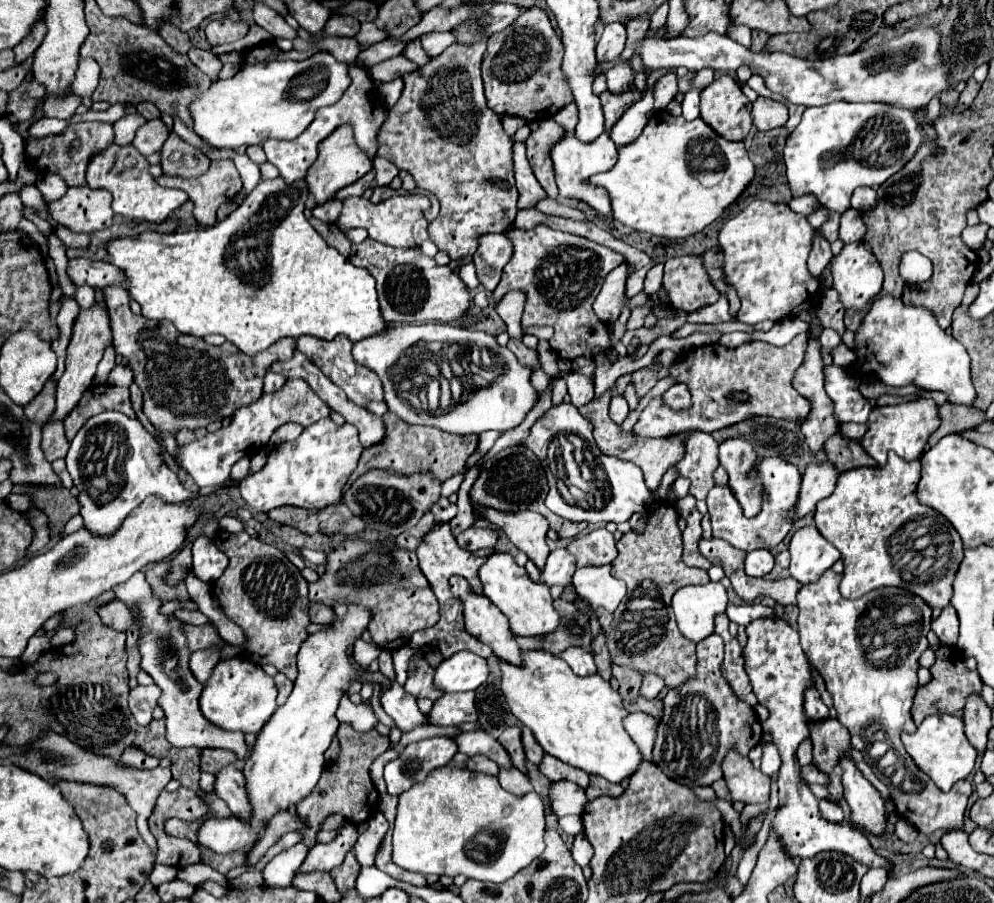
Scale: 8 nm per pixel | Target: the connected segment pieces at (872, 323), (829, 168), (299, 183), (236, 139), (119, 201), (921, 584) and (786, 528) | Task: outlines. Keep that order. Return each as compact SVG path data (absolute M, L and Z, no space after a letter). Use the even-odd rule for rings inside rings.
M892 296L876 298L856 332L852 350L856 354L856 362L852 364L852 370L860 376L874 374L878 380L882 380L888 386L916 384L918 390L926 390L926 392L938 390L938 392L944 392L948 402L952 404L970 406L976 398L976 392L970 380L970 356L966 348L938 326L934 312L930 312L928 308L904 304L902 298L892 298Z
M832 102L826 106L806 108L802 114L802 122L788 136L786 146L784 146L786 176L788 176L792 196L796 198L804 194L814 194L824 208L842 214L850 208L848 198L858 186L872 186L872 188L880 186L886 178L898 172L916 154L922 142L924 142L924 132L914 112L896 108L892 104Z
M274 178L274 180L262 180L250 194L248 198L222 222L218 222L214 228L208 228L208 230L194 230L194 232L174 232L174 234L162 234L162 232L154 232L154 230L144 230L140 232L138 236L130 238L130 236L118 236L118 238L112 238L108 244L106 244L106 250L108 250L108 256L110 256L110 264L114 264L116 268L120 268L124 272L124 286L128 290L128 294L142 306L142 314L150 320L170 320L178 332L182 334L190 334L190 336L198 336L198 338L204 338L208 334L222 334L228 342L232 342L238 350L242 350L244 354L256 354L260 350L266 350L268 346L272 346L276 340L280 338L298 338L300 334L302 336L314 336L314 338L322 338L322 340L334 340L336 336L346 336L350 338L352 342L358 342L358 340L364 340L368 336L374 336L374 334L380 334L384 328L386 328L386 322L382 320L380 316L380 308L378 308L378 298L376 298L376 288L374 288L374 278L364 270L364 268L356 268L352 266L348 260L344 260L344 256L336 250L336 248L330 248L326 244L326 240L312 228L312 224L308 222L308 218L304 216L304 208L306 208L306 198L308 198L308 184L304 180L296 180L294 184L286 184L282 178ZM252 216L278 216L272 226L270 226L270 244L268 244L268 272L270 276L262 282L262 284L246 284L238 274L236 274L236 268L234 268L234 260L230 260L230 244L234 242L239 233L242 234L244 228L250 226L252 222Z
M318 52L304 62L270 60L270 62L260 62L254 66L244 66L236 76L232 76L228 80L216 80L212 84L212 88L208 88L206 92L200 92L194 98L194 104L190 104L194 132L208 146L214 146L214 148L252 146L252 144L262 144L268 138L294 140L296 136L300 136L310 126L316 110L322 106L334 104L338 100L338 96L342 96L342 92L348 86L350 86L348 64L338 62L328 52Z
M112 144L90 160L86 180L88 180L90 188L104 188L114 196L112 210L116 214L120 214L122 218L162 224L170 216L172 210L180 208L188 200L188 196L182 190L162 188L160 184L156 184L152 174L148 172L148 166L150 164L146 162L146 158L134 146Z
M894 452L882 468L854 468L842 472L832 496L818 502L814 516L820 534L842 554L844 578L840 592L860 598L880 586L906 586L932 608L946 608L952 598L952 580L962 560L962 540L954 526L916 498L920 460L906 462ZM932 516L932 540L924 550L916 548L918 520Z
M764 458L758 462L758 468L754 476L762 478L764 482L764 500L762 500L762 512L754 518L746 518L742 514L742 508L738 500L734 498L732 490L728 486L714 486L706 498L708 502L708 512L712 516L712 532L714 538L722 538L730 542L732 546L740 550L756 550L756 548L766 548L772 550L776 548L792 530L792 520L790 520L790 508L798 502L798 488L802 482L802 474L794 464L786 464L780 458Z

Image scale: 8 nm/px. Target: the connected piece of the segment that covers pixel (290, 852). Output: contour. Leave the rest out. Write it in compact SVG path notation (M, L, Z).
M296 844L284 852L280 852L266 868L264 868L264 882L274 886L288 886L294 878L294 872L304 862L310 850L304 844Z

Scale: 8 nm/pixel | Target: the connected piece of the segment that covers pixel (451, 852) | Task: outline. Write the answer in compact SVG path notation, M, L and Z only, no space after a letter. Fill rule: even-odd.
M456 766L438 768L422 784L414 784L414 788L400 796L392 838L392 860L404 870L424 876L446 874L454 878L464 874L466 878L500 884L544 852L544 810L546 804L542 796L536 792L524 796L504 792L496 776ZM480 832L498 832L502 850L500 854L486 854L482 862L476 862L476 854L472 854L476 850L470 850L468 842Z

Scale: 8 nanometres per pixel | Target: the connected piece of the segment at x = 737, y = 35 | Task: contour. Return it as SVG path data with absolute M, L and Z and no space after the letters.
M730 22L730 26L728 26L728 36L730 36L734 42L738 42L738 44L742 44L742 46L746 46L746 48L750 50L750 46L752 46L752 42L750 42L750 28L746 28L746 26L734 26L734 24Z

